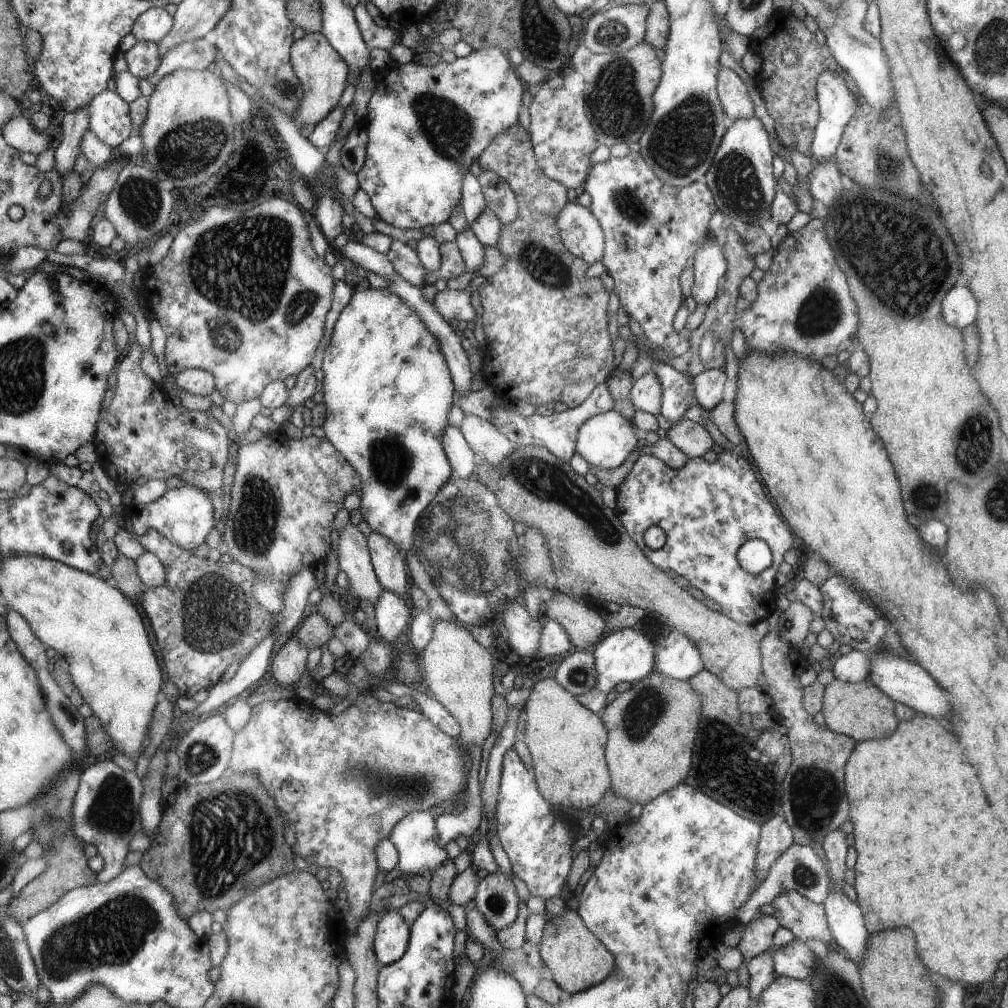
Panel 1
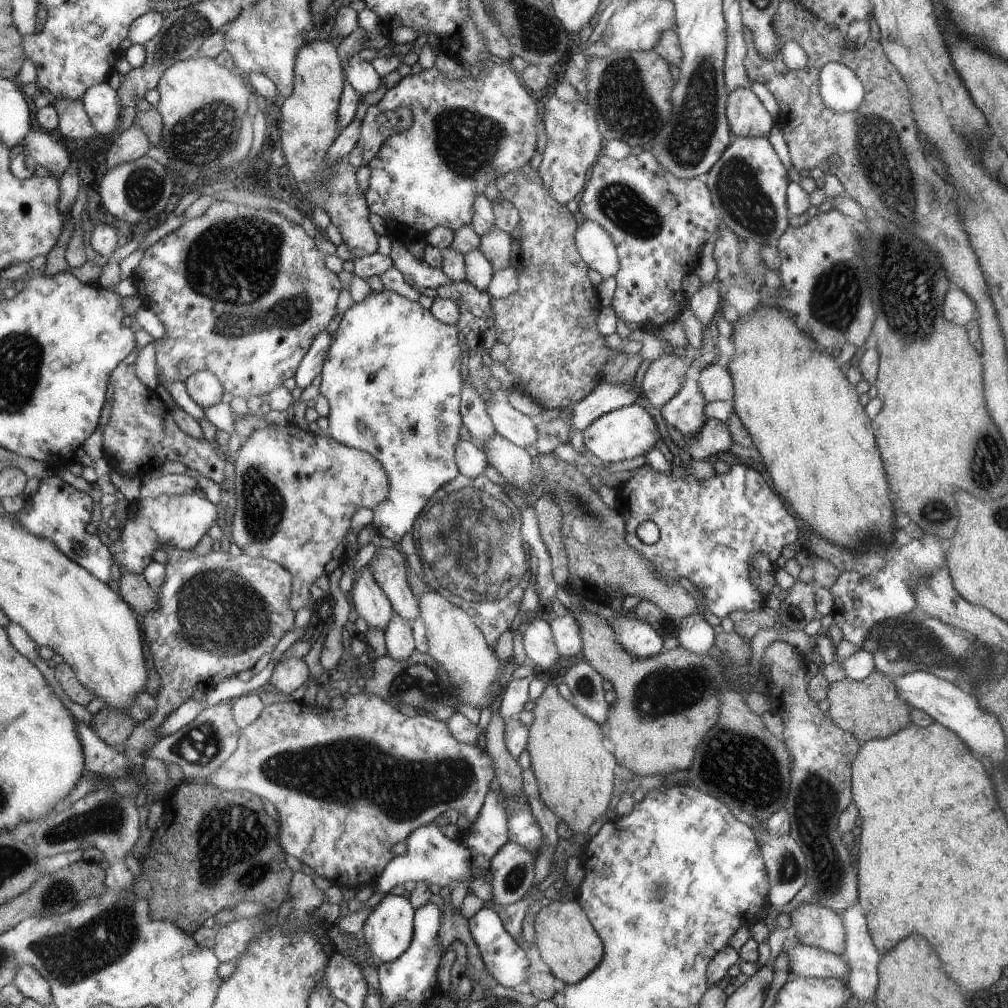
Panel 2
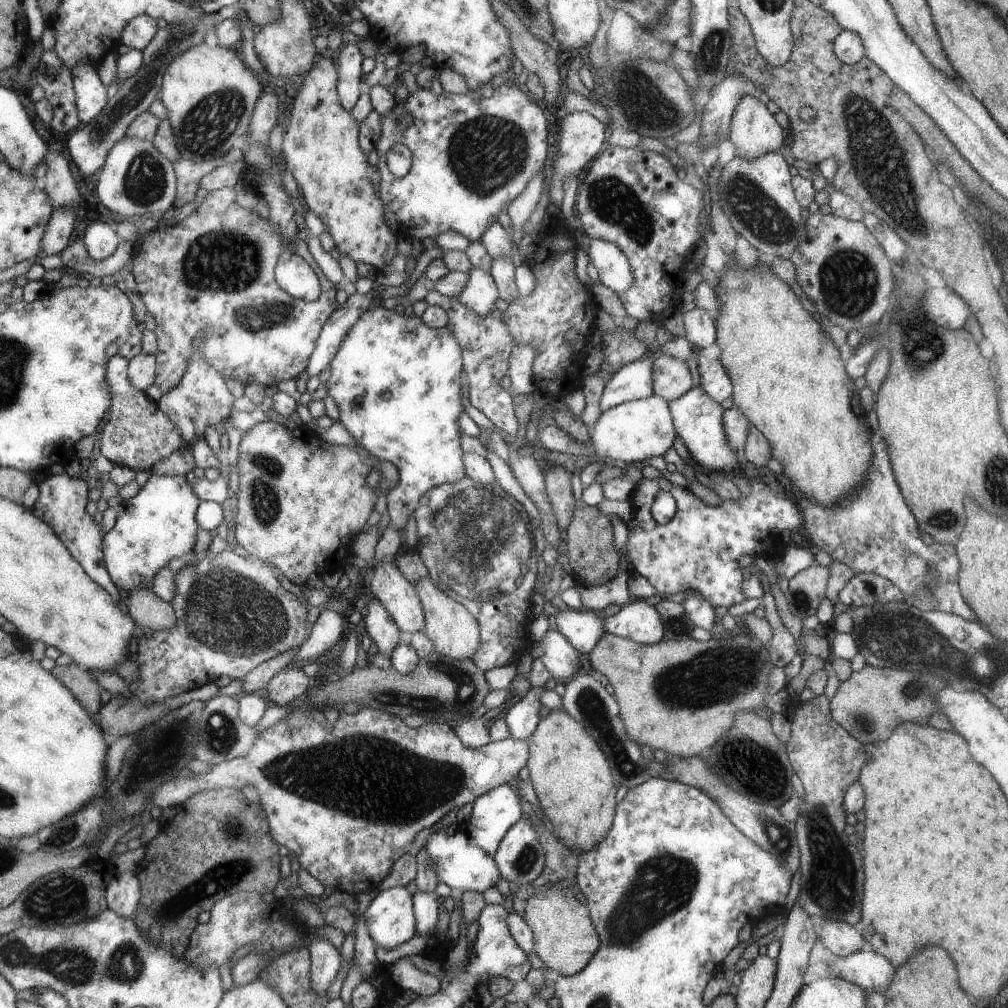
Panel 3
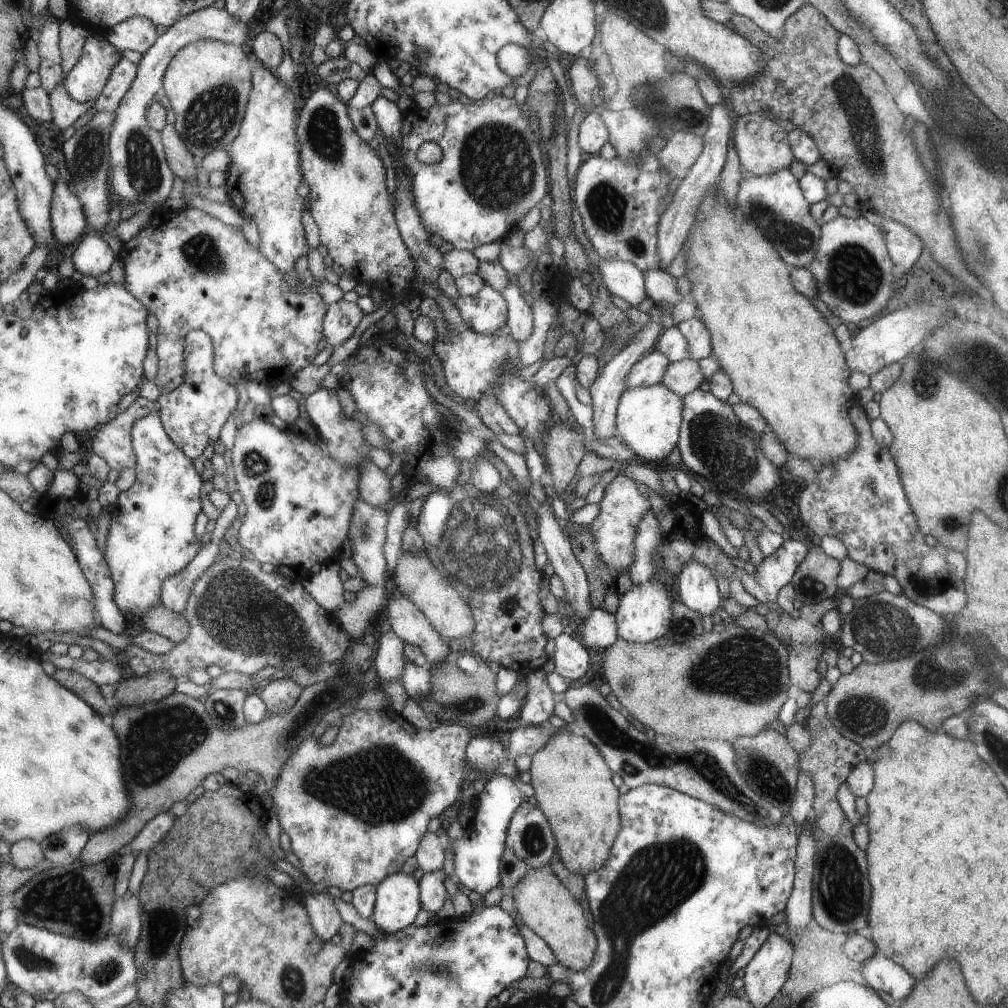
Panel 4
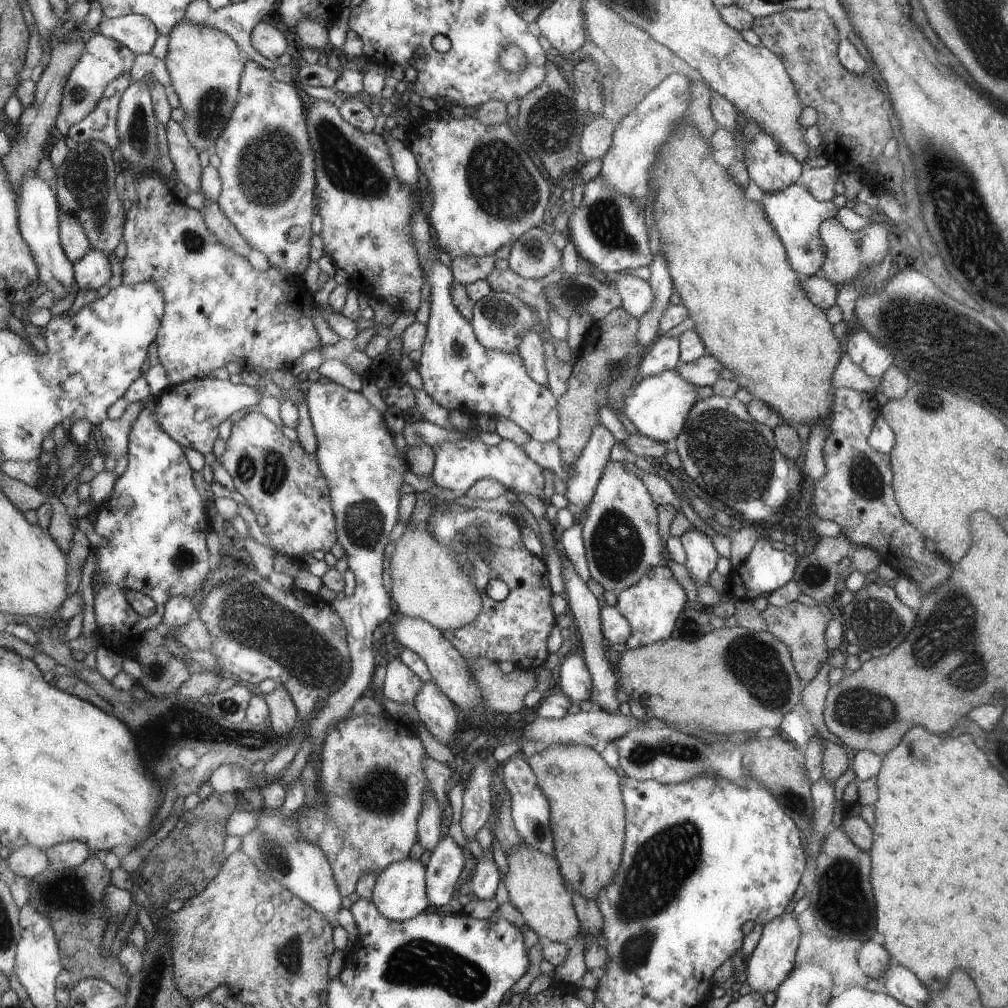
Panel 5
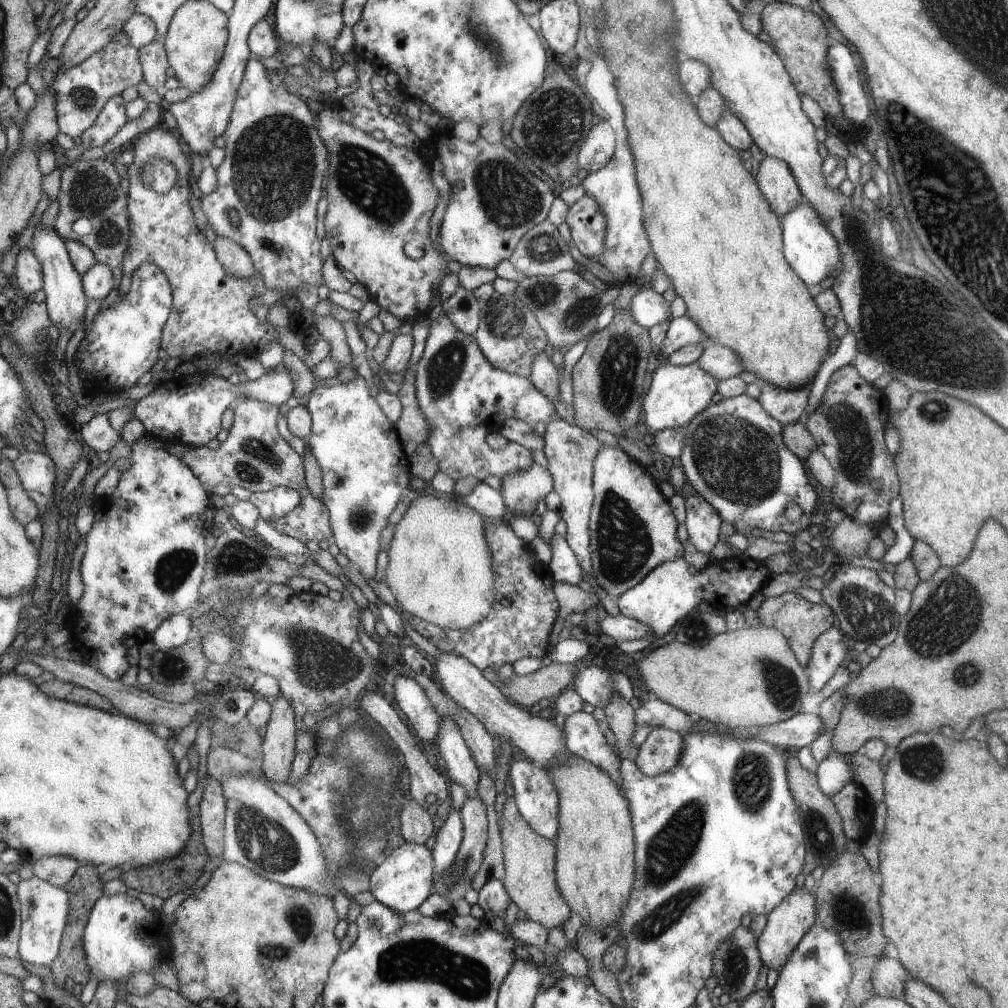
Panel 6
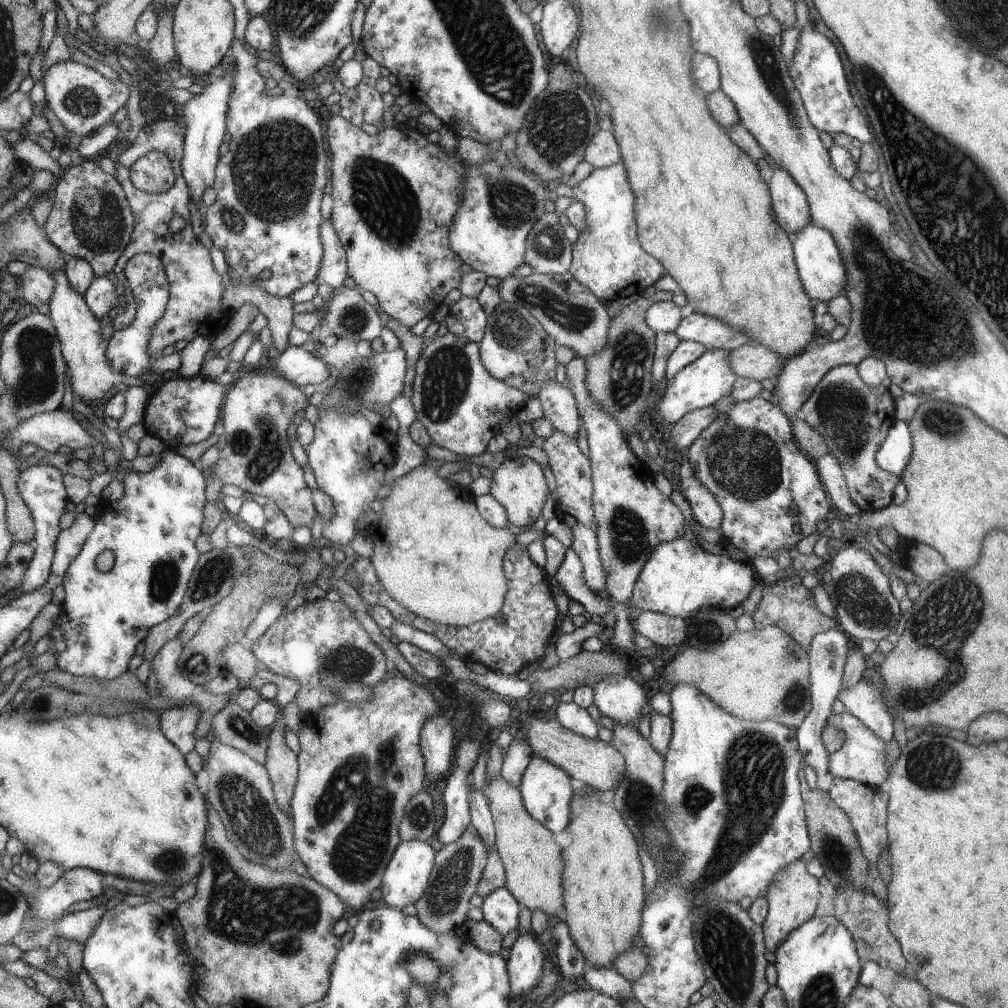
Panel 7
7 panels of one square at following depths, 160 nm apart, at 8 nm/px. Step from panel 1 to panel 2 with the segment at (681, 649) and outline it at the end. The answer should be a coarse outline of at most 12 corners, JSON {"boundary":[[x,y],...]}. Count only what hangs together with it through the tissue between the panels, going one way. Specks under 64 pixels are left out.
{"boundary":[[701,613],[677,627],[679,646],[692,653],[713,650],[717,629]]}

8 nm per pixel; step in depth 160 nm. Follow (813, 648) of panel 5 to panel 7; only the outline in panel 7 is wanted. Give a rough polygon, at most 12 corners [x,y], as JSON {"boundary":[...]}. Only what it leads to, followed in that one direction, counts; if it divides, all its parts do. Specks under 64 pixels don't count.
{"boundary":[[801,576],[762,588],[755,629],[776,625],[809,648],[837,620],[816,608]]}

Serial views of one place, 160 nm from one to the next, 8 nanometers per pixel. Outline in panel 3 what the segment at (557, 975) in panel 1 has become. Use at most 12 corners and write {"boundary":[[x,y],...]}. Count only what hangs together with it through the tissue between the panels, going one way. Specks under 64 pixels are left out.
{"boundary":[[567,887],[535,888],[521,917],[544,968],[571,976],[601,943]]}

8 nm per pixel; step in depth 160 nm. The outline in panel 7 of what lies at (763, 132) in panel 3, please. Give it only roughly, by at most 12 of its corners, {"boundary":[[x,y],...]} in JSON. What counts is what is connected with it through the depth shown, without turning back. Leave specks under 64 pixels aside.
{"boundary":[[775,168],[767,188],[775,221],[791,237],[810,218],[806,194]]}

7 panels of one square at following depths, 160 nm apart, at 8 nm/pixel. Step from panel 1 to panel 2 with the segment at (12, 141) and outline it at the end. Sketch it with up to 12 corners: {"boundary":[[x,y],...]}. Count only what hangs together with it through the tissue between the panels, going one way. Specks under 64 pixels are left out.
{"boundary":[[30,132],[25,152],[57,180],[71,155],[57,133]]}

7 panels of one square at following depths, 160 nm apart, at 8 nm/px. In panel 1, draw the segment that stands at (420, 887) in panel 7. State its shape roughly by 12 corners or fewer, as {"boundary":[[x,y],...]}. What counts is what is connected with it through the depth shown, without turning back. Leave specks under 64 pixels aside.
{"boundary":[[397,909],[385,911],[373,939],[388,965],[408,947],[409,926]]}

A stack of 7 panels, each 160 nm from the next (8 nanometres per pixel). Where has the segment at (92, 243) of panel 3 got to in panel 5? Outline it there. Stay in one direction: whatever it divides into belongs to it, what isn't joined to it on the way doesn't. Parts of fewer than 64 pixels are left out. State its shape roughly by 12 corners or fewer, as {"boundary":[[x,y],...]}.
{"boundary":[[91,249],[74,264],[80,288],[99,290],[113,278],[108,254]]}

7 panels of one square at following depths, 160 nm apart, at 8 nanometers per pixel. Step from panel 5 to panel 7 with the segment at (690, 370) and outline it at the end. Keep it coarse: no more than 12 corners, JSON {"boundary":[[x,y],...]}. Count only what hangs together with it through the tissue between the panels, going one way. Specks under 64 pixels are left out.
{"boundary":[[761,344],[727,351],[736,378],[773,379],[783,366]]}

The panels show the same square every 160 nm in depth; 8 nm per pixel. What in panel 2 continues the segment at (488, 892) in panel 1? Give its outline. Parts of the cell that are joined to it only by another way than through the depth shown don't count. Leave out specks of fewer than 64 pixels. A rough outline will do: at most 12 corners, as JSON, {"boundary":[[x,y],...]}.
{"boundary":[[507,841],[496,851],[491,906],[521,899],[533,882],[534,856]]}

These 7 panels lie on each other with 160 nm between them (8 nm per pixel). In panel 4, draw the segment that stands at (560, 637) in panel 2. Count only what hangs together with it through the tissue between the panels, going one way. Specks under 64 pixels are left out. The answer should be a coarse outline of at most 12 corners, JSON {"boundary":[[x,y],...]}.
{"boundary":[[592,608],[581,622],[585,648],[606,649],[618,638],[614,614]]}

